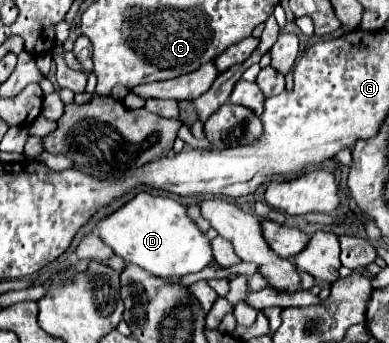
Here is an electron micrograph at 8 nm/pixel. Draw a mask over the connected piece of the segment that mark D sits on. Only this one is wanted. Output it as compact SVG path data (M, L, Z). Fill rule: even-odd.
M138 192L122 208L102 218L96 224L96 234L114 250L116 256L160 278L200 272L212 260L210 240L188 218L186 208L168 196Z

